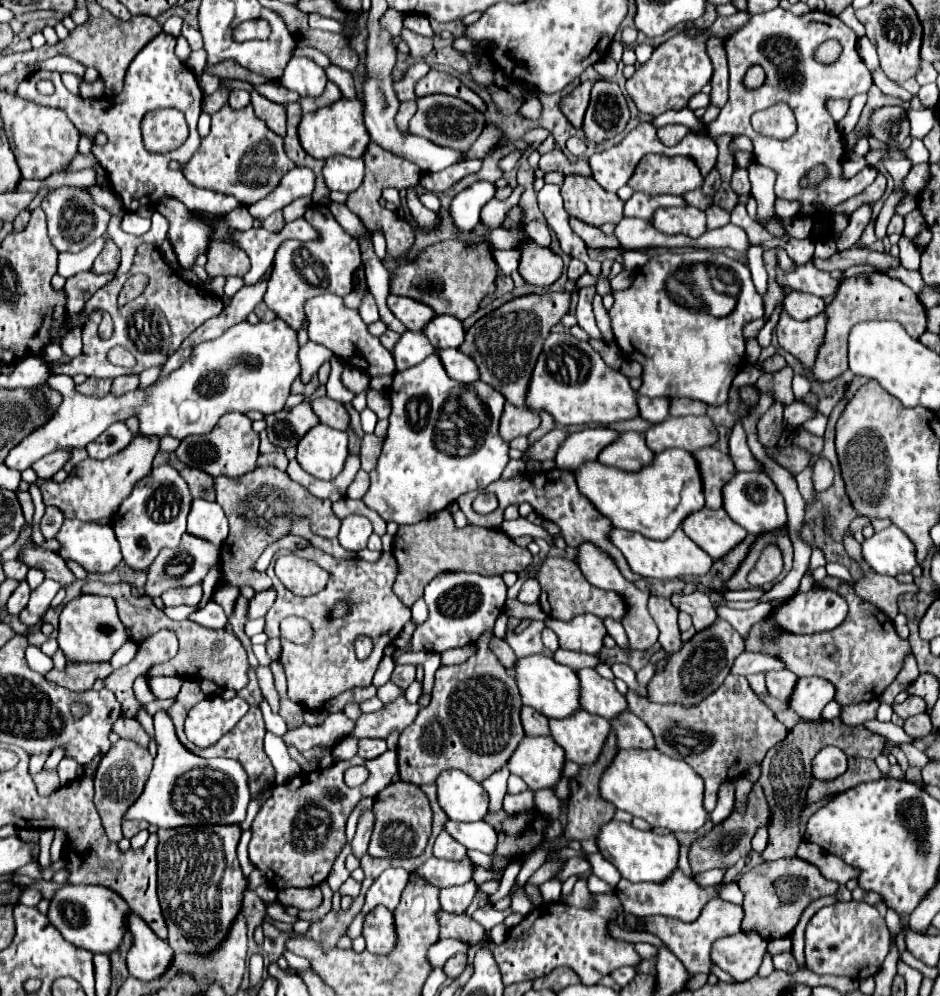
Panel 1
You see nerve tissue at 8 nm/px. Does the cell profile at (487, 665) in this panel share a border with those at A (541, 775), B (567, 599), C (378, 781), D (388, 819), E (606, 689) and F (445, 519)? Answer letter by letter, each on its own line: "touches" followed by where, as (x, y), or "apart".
A: touches (513, 750)
B: apart
C: touches (397, 760)
D: touches (411, 783)
E: apart
F: apart

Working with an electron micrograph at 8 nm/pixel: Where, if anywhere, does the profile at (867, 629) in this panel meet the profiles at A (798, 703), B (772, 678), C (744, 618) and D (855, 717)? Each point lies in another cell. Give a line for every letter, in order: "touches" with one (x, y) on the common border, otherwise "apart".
A: touches (823, 679)
B: touches (791, 671)
C: touches (748, 630)
D: touches (859, 702)

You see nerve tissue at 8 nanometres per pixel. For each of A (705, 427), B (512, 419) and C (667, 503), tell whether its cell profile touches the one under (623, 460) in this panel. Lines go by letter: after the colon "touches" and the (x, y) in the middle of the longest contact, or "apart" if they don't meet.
A: touches (646, 444)
B: apart
C: touches (624, 469)

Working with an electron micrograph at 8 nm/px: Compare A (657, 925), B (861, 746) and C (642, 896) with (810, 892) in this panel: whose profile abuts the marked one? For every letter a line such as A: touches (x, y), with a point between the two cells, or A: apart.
A: touches (743, 917)
B: touches (780, 858)
C: touches (741, 891)

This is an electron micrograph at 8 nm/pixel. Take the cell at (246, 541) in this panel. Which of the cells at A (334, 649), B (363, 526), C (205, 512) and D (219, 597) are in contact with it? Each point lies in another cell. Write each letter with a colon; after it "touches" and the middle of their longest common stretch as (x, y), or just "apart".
A: touches (269, 579)
B: touches (339, 528)
C: touches (226, 518)
D: touches (229, 584)

